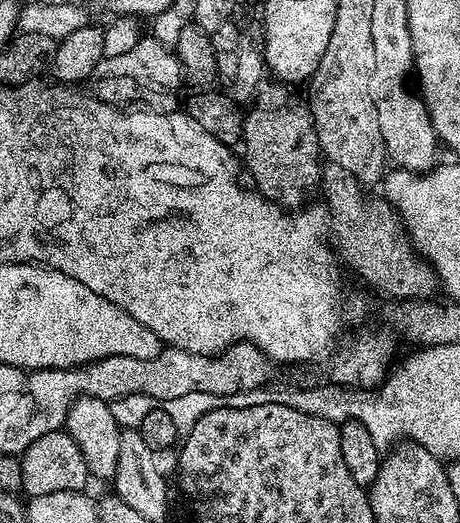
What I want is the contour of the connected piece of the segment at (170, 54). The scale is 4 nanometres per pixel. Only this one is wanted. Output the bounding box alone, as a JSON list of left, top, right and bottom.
[89,37,185,113]

